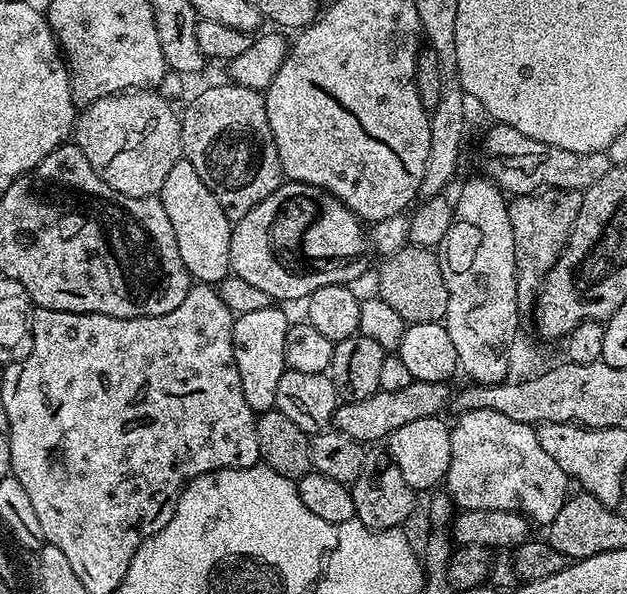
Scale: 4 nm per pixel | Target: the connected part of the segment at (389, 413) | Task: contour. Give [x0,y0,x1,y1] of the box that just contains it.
[332,380,452,442]

